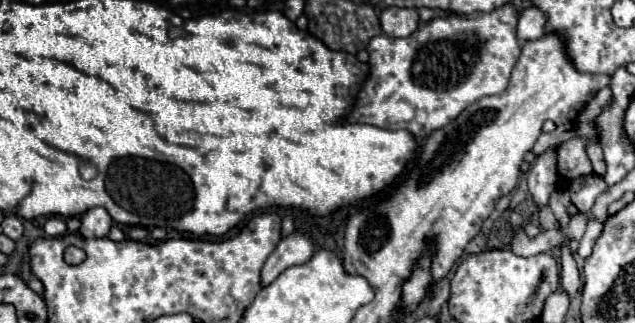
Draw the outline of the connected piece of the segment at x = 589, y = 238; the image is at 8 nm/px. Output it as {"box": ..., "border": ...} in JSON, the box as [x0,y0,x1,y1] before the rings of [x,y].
{"box":[577,222,603,258],"border":[[[587,222],[587,230],[585,230],[585,234],[581,238],[581,246],[577,250],[581,258],[589,258],[591,256],[593,246],[595,246],[597,238],[601,236],[601,232],[603,232],[603,222]]]}

